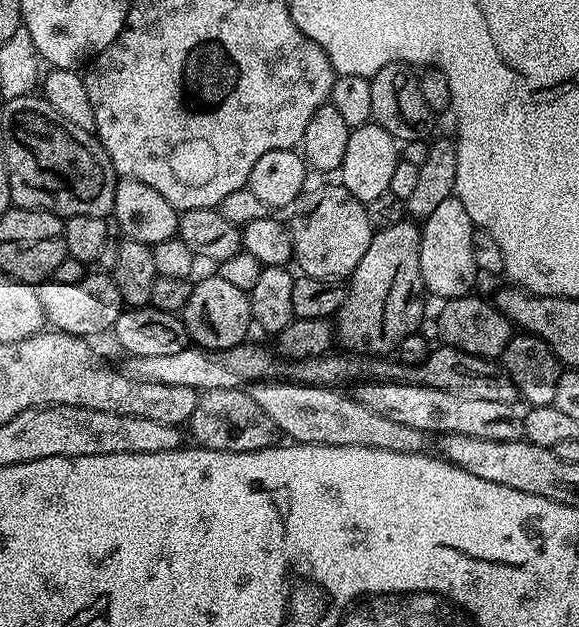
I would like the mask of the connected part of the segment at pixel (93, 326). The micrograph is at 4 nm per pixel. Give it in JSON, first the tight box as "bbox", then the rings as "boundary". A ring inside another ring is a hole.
{"bbox":[36,270,123,338],"boundary":[[[100,270],[94,273],[94,276],[93,273],[86,274],[74,284],[46,282],[36,285],[39,302],[43,305],[50,329],[82,338],[94,338],[93,336],[99,335],[100,332],[108,333],[112,329],[113,323],[123,310],[119,286],[113,281],[112,275]]]}

